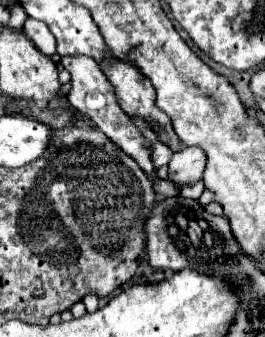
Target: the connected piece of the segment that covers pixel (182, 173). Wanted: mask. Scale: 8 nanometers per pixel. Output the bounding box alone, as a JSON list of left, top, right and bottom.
[169,146,205,186]

